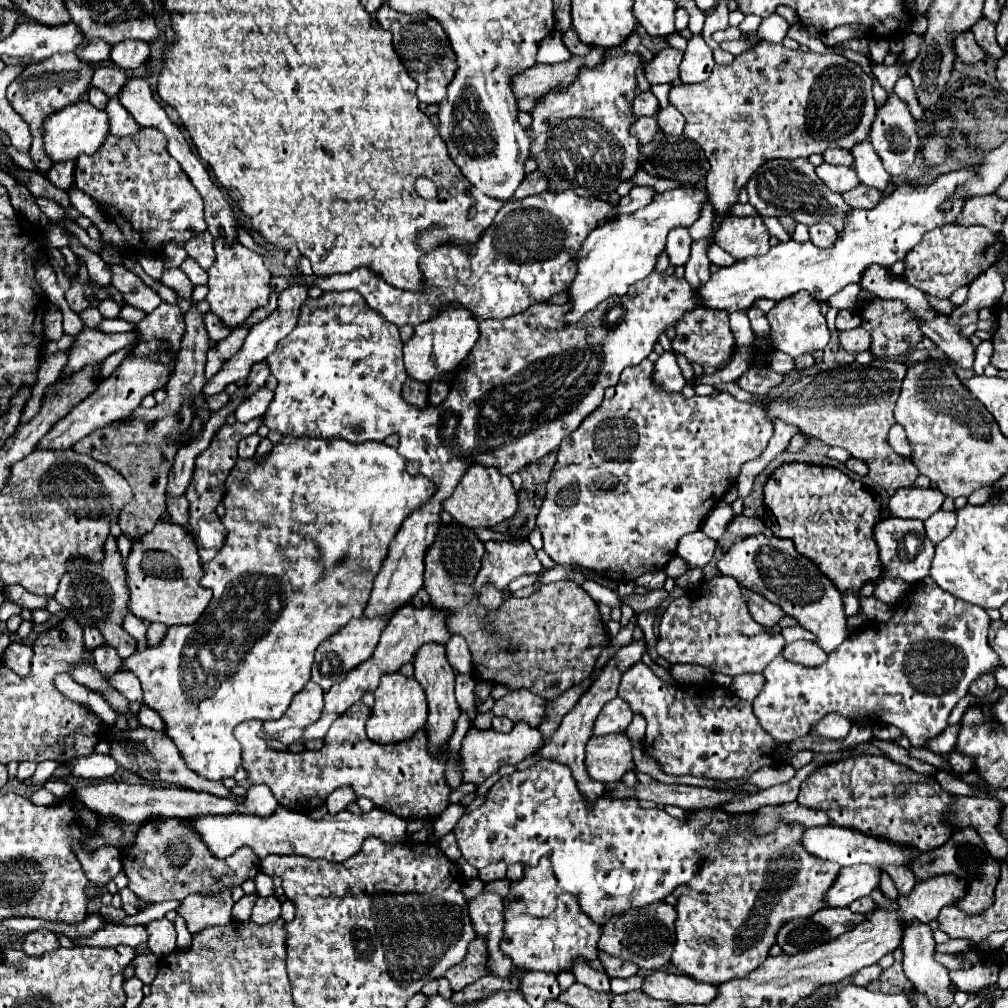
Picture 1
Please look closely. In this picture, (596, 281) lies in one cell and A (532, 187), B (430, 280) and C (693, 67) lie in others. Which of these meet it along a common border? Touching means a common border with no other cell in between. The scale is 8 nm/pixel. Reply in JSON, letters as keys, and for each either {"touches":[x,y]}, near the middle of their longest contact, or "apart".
{"A":"apart","B":{"touches":[575,257]},"C":"apart"}

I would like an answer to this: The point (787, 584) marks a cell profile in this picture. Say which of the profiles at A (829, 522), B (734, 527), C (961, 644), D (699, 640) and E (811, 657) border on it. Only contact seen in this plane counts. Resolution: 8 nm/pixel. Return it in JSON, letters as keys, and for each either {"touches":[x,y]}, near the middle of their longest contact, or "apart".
{"A":{"touches":[809,559]},"B":{"touches":[750,535]},"C":{"touches":[841,643]},"D":{"touches":[731,576]},"E":{"touches":[820,647]}}

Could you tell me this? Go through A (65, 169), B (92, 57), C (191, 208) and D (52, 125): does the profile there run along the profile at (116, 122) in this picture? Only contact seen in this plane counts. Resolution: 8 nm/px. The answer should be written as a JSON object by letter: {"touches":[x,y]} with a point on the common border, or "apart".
{"A":"apart","B":"apart","C":{"touches":[125,135]},"D":{"touches":[107,120]}}

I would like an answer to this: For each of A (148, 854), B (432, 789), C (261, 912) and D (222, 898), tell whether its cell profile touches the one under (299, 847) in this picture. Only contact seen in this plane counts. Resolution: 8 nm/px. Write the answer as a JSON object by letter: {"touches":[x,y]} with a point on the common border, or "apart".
{"A":{"touches":[214,854]},"B":{"touches":[391,813]},"C":"apart","D":"apart"}

